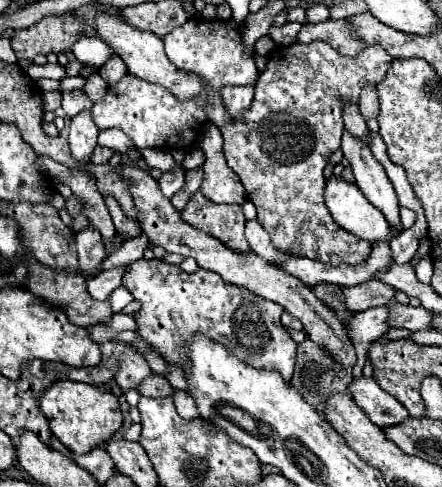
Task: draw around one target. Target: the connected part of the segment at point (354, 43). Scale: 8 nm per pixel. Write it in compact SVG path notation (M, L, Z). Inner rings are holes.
M326 20L320 24L304 24L302 30L298 32L298 42L308 44L314 40L328 42L336 52L344 56L356 56L360 50L366 46L362 40L356 40L352 28L348 28L348 20Z

